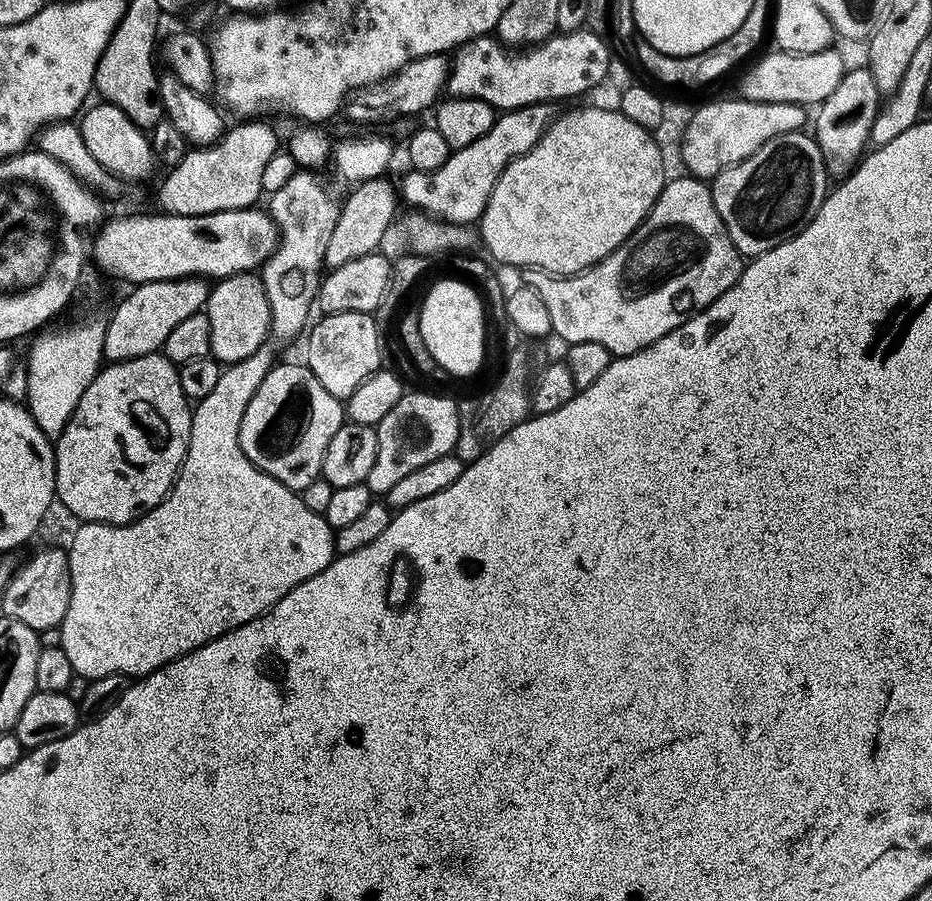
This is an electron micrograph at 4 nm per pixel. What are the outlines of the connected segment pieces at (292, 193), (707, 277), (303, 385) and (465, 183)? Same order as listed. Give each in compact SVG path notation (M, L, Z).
M297 170L282 190L271 193L269 200L272 201L266 205L276 221L278 243L258 275L266 286L266 298L270 302L271 335L280 340L292 340L309 327L308 315L314 312L314 301L326 268L326 246L340 213L340 204L332 201L327 186L316 176L319 175L312 170Z
M685 174L665 183L648 216L632 231L627 241L604 260L575 276L557 276L540 268L523 269L523 283L538 290L550 314L552 332L565 340L565 345L598 342L613 357L629 356L670 334L691 316L706 310L740 277L745 257L734 246L718 210L714 206L711 187L703 179Z
M280 362L262 378L262 386L258 386L252 404L242 414L240 445L256 468L298 494L310 482L321 479L326 446L330 446L330 438L345 423L345 405L314 378L310 369L303 363Z
M551 103L531 104L515 108L513 112L504 112L497 115L494 126L490 126L490 130L486 130L486 134L482 134L482 138L470 142L470 146L455 149L452 157L446 162L442 162L442 166L438 166L438 170L433 172L405 171L404 181L399 181L398 184L398 192L403 203L405 200L409 204L407 206L409 209L435 216L438 220L447 220L449 224L475 225L479 221L480 215L486 210L486 202L490 202L490 194L494 190L502 170L506 170L506 166L515 156L529 152L552 123L554 119L552 108Z

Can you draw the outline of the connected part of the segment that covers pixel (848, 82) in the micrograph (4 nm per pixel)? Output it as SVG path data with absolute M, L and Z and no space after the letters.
M867 66L849 67L842 82L834 86L834 94L815 109L816 132L814 139L824 155L829 177L843 178L860 163L872 136L874 118L882 107L882 94L874 84L872 72Z

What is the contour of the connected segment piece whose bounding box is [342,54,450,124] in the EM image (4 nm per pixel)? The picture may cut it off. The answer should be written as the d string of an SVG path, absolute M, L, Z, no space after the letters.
M444 54L411 60L388 79L352 93L343 105L342 116L356 124L380 124L383 120L394 119L395 116L414 116L418 112L426 111L428 107L431 109L448 87L449 67L449 57Z

